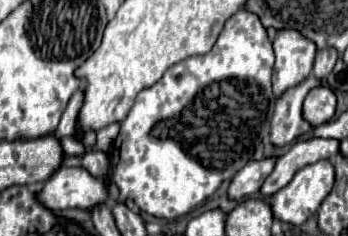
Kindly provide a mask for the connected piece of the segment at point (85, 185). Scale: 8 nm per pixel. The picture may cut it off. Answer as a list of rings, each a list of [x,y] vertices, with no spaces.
[[[58,167],[36,193],[36,199],[52,211],[78,207],[92,211],[92,207],[104,203],[106,197],[106,185],[82,167]]]

